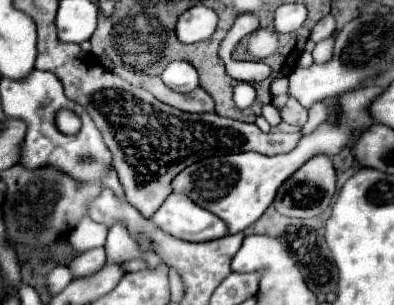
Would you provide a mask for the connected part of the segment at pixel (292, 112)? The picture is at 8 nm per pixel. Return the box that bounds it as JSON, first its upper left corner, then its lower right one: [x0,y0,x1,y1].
[279,99,308,127]

